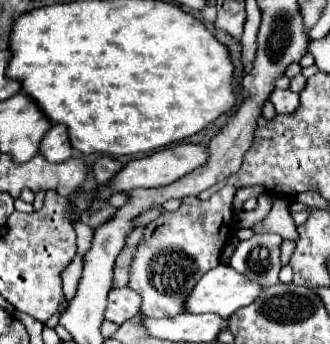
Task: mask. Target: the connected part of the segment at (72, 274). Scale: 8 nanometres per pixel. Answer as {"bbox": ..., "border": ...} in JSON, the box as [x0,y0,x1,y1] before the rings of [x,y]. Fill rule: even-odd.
{"bbox":[62,256,82,300],"border":[[[76,256],[76,258],[72,260],[72,264],[62,272],[64,296],[66,296],[66,300],[72,300],[72,298],[74,298],[76,288],[78,288],[78,282],[80,282],[80,276],[82,276],[82,258]]]}

